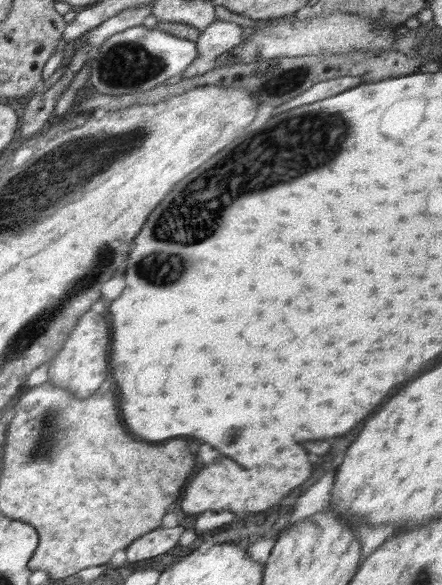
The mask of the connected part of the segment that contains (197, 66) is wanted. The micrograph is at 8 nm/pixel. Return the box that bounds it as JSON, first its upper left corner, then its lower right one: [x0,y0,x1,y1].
[183,19,245,77]

